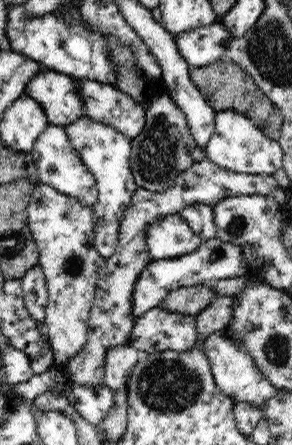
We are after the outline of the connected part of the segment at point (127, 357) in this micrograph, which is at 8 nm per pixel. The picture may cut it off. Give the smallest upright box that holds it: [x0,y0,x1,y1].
[104,344,143,391]

